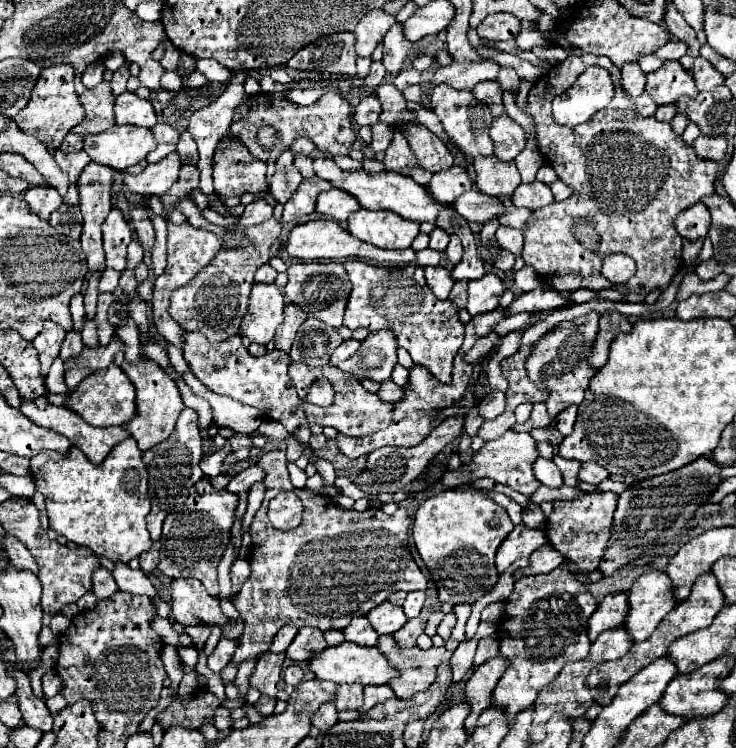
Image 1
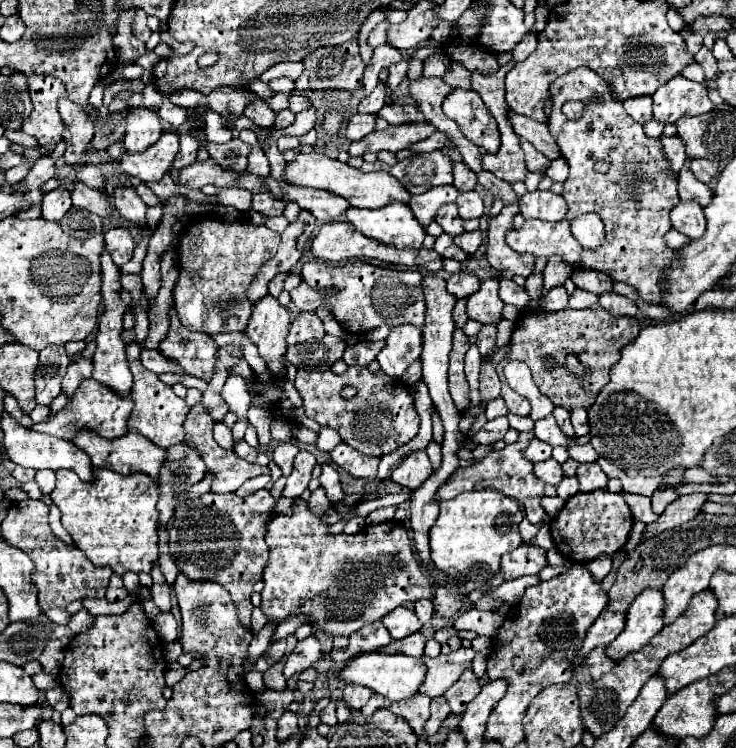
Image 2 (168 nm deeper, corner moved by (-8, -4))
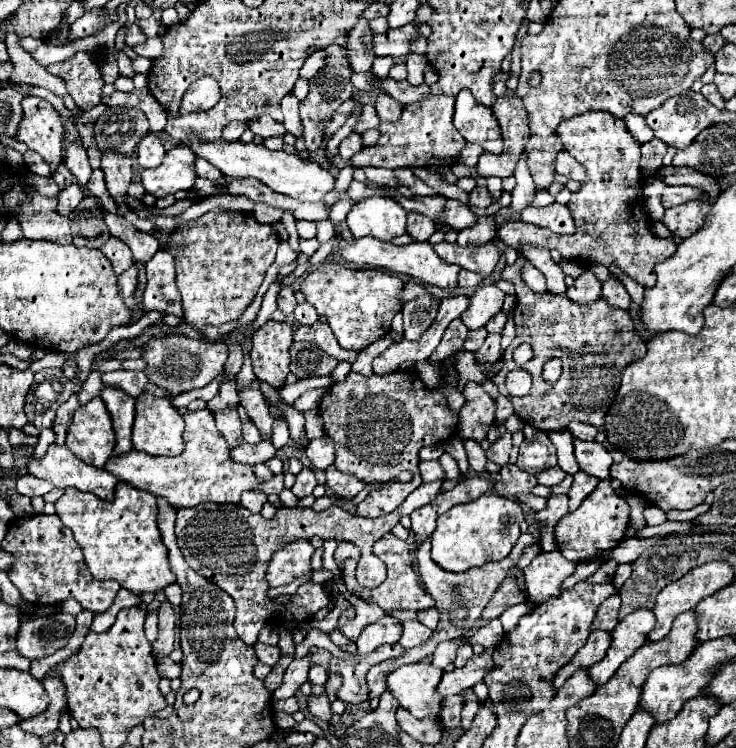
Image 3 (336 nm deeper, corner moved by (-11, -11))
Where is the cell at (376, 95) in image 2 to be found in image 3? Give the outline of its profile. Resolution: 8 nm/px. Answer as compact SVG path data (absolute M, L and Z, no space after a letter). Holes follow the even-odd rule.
M367 104L365 108L363 108L363 114L361 114L361 118L359 118L359 122L357 122L357 126L355 126L355 132L365 132L367 130L377 128L379 126L379 116L377 116L377 112L375 112L375 108L373 105Z

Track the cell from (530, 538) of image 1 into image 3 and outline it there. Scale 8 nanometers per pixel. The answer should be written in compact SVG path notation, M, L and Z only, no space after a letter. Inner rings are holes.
M559 550L541 552L527 568L523 568L529 600L533 604L541 604L551 596L559 596L559 586L567 576L571 576L571 572L575 572L575 564L563 560Z

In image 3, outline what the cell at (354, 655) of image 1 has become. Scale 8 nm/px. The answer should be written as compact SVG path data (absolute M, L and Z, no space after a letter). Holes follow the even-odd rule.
M429 662L405 664L395 672L385 676L387 690L393 698L409 710L415 718L425 718L429 714L439 714L441 698L435 692L443 672Z

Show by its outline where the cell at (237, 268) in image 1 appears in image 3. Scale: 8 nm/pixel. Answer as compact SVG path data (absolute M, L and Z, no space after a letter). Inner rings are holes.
M211 210L197 220L175 220L175 218L157 218L153 220L155 228L163 234L159 244L161 248L169 250L175 256L175 270L177 270L177 288L181 292L181 302L185 316L183 320L193 328L205 326L221 326L227 322L235 322L243 316L243 312L255 300L259 286L267 268L275 260L279 238L271 232L267 224L257 222L249 214L227 214L221 210Z

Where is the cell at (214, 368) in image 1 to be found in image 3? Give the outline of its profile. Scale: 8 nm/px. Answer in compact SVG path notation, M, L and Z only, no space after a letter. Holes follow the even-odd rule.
M177 334L153 338L145 344L143 350L143 360L147 362L145 374L153 384L165 388L171 394L181 394L187 390L207 386L223 370L229 354L224 342L199 342Z

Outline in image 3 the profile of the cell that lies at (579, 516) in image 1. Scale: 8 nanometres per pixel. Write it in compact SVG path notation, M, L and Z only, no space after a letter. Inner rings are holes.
M609 478L601 480L595 492L591 492L591 496L587 496L587 500L583 500L583 504L575 512L569 512L557 522L555 540L559 552L571 562L587 562L603 556L605 552L617 548L625 540L629 526L629 512L631 512L629 504L623 498L615 496Z

